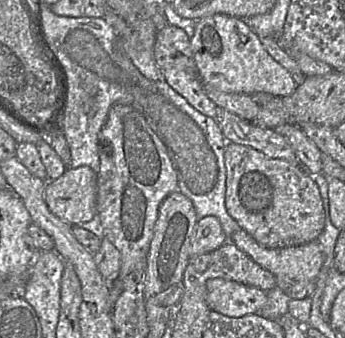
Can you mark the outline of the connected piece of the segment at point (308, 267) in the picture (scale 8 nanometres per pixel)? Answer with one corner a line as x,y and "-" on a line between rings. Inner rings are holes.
244,230
235,231
226,243
235,245
276,278
315,281
325,258
317,241
300,246
268,249
259,245

